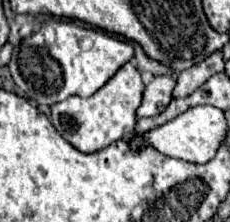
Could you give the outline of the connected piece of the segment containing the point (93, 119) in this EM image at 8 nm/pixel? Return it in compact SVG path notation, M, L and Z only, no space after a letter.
M127 62L119 68L119 72L93 96L81 98L81 96L69 96L63 102L57 102L51 106L51 124L55 130L79 152L91 154L101 148L107 148L109 144L129 138L135 130L137 122L137 108L141 104L141 94L143 94L143 80L139 70Z

